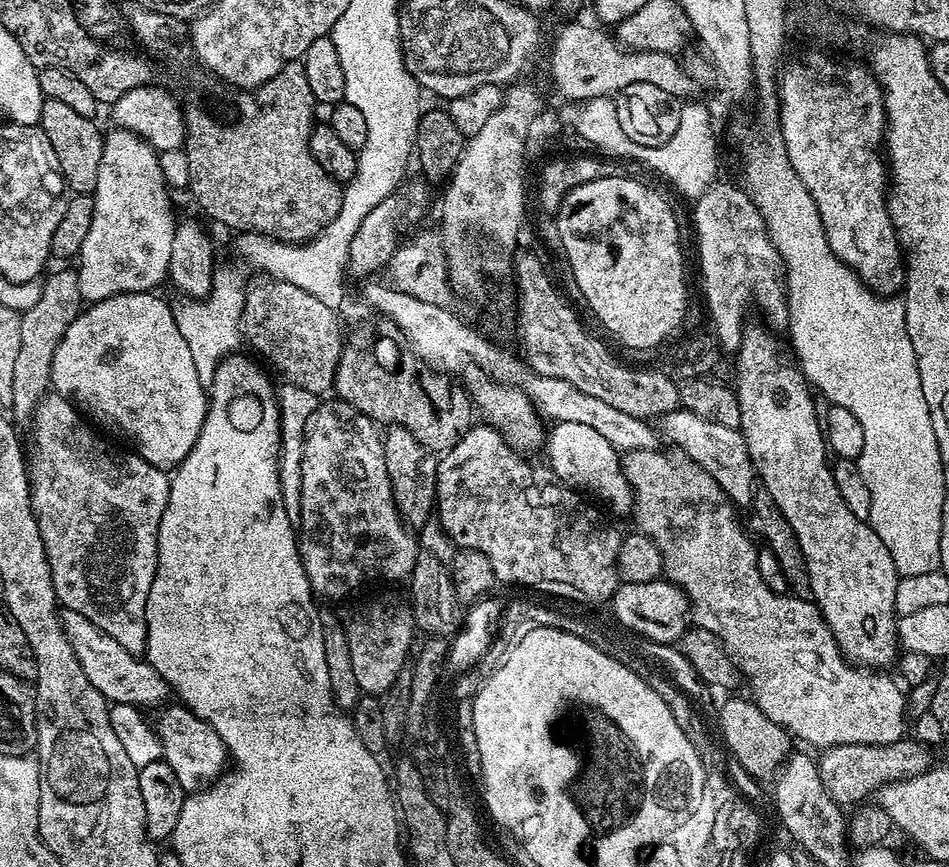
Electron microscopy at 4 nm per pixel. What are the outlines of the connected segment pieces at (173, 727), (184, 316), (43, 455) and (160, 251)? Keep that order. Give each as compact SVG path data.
M172 703L155 713L156 720L154 716L154 727L160 739L160 755L168 763L170 770L174 770L185 793L199 792L220 779L225 771L224 763L227 765L230 760L228 749L206 721L198 718L183 704Z
M217 271L210 284L210 291L206 298L184 298L181 304L175 305L178 330L182 330L182 338L186 338L186 346L194 357L194 370L198 372L198 382L206 386L211 385L214 374L218 370L221 360L225 360L237 351L242 344L241 316L243 314L245 289L228 272Z
M49 394L40 399L32 415L30 427L32 427L32 449L31 446L27 449L26 461L28 463L28 481L32 487L32 509L42 534L42 542L44 543L46 558L56 591L56 599L67 611L82 614L82 618L94 622L94 626L98 626L98 630L110 634L110 638L114 638L114 642L118 642L118 646L122 646L126 651L137 654L143 653L146 649L146 638L148 637L148 631L146 630L146 598L150 598L150 586L154 586L154 578L156 577L158 526L162 522L162 514L168 505L168 495L170 494L169 473L158 466L150 466L150 462L146 462L131 450L119 452L118 449L111 448L103 440L103 438L105 439L103 435L100 435L100 437L92 433L93 425L86 422L85 417L81 415L76 405L59 394Z
M112 130L104 136L102 162L96 171L95 182L96 189L92 196L94 222L90 222L86 242L82 242L78 257L80 268L76 272L81 301L95 302L131 292L153 291L157 287L155 284L165 283L178 223L177 217L172 217L172 204L168 201L170 187L164 180L156 149L133 132Z

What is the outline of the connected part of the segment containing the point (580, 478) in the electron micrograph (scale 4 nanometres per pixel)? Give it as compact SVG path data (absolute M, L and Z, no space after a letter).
M582 422L553 423L551 427L546 436L548 464L553 472L551 475L569 488L583 490L589 497L597 496L592 498L601 505L609 504L616 512L631 513L634 508L632 487L624 477L621 453L614 446L610 446L610 442L606 442L606 438L598 434L598 430L582 426Z

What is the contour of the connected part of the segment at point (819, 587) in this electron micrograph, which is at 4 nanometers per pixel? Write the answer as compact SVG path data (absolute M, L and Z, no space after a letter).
M745 327L740 347L734 356L737 360L734 387L738 406L742 410L739 430L744 435L752 467L763 491L768 492L778 510L786 514L786 522L790 522L798 538L798 546L802 546L802 554L810 570L812 600L830 626L842 655L849 662L869 670L887 669L884 667L888 663L891 665L898 656L898 617L894 611L898 573L894 558L890 558L890 550L886 550L886 545L882 543L882 538L878 538L872 525L862 518L854 518L846 502L842 502L834 482L826 432L821 417L816 417L810 385L795 363L787 364L784 361L779 342L767 332L767 327L764 328Z

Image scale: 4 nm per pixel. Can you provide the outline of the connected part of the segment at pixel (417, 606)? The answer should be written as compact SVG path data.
M439 519L429 520L427 526L419 529L416 536L416 561L412 567L410 585L412 584L412 619L415 627L420 628L429 637L442 636L452 638L458 631L456 624L456 611L458 605L454 594L454 582L452 581L452 559L457 549L452 539L446 534L446 530L440 524Z

